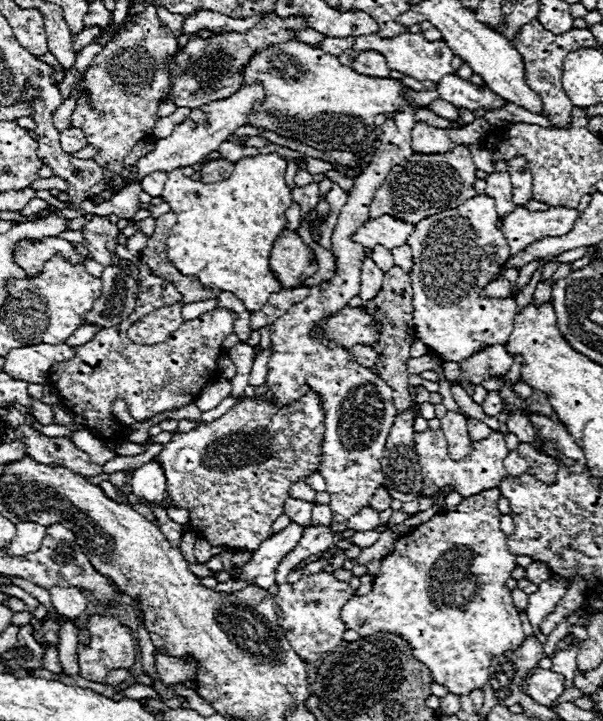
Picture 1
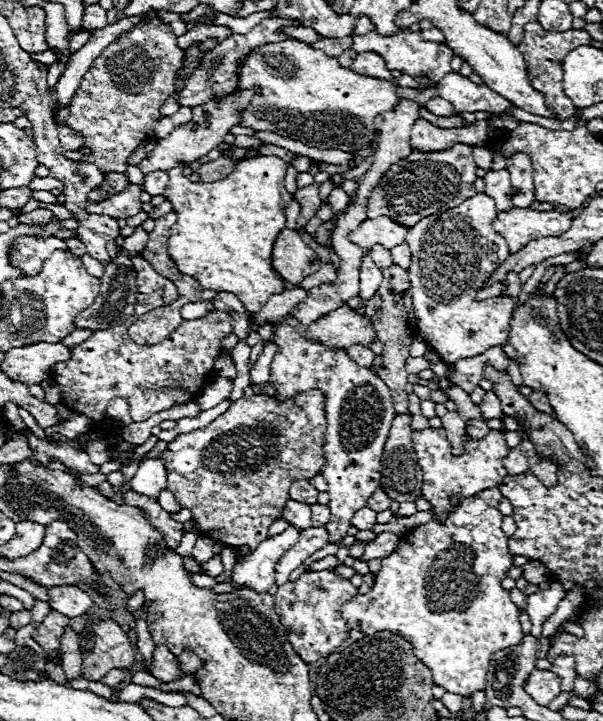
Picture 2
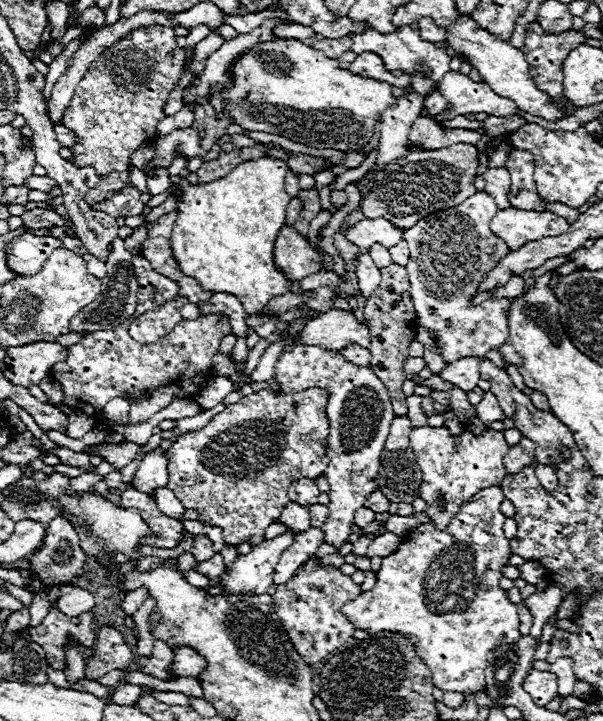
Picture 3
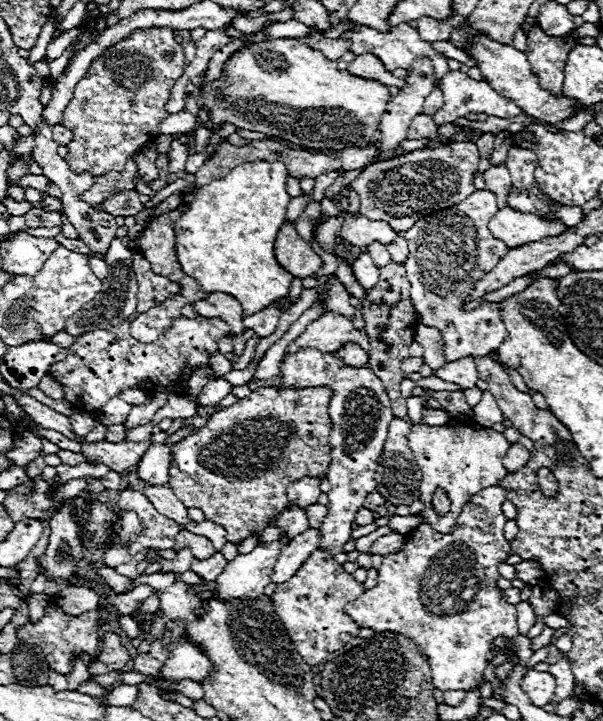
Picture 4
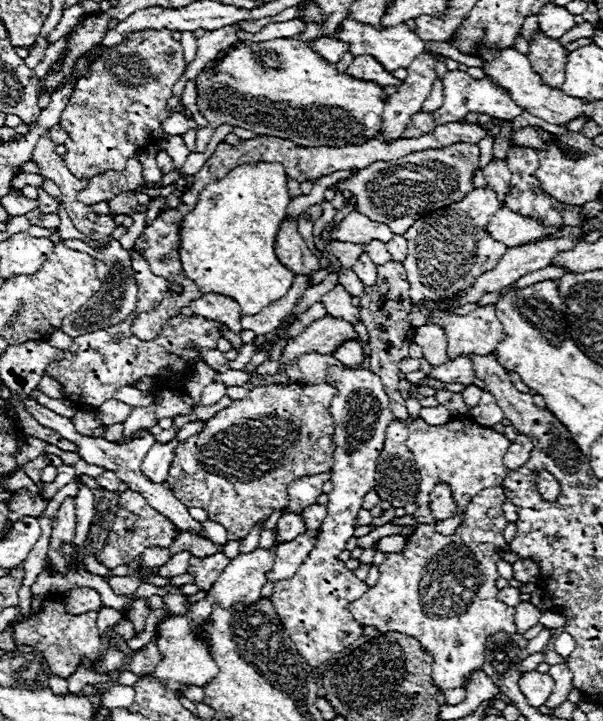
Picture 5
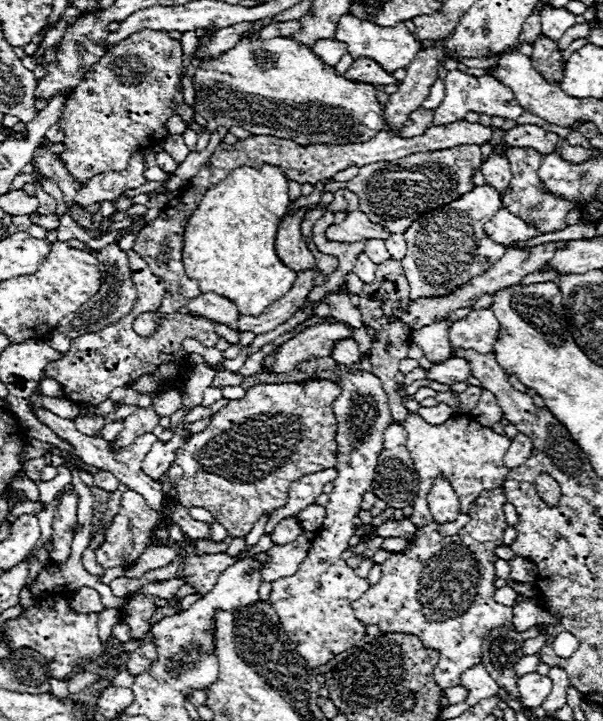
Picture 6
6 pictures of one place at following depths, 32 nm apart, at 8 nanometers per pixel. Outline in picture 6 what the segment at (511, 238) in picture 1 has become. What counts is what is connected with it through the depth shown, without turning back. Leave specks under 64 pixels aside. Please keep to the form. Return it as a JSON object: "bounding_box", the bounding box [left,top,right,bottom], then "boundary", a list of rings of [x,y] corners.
{"bounding_box":[484,208,540,244],"boundary":[[[500,208],[486,224],[484,224],[484,232],[492,242],[498,244],[514,244],[514,242],[522,242],[522,240],[530,240],[534,236],[538,236],[540,232],[536,232],[532,226],[524,224],[520,218],[512,216],[506,208]]]}

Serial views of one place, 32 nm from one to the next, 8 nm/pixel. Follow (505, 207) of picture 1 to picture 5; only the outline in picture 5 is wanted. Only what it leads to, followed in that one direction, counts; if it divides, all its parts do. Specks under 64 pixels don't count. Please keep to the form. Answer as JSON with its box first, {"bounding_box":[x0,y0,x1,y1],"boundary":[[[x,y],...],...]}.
{"bounding_box":[482,160,510,202],"boundary":[[[490,160],[490,164],[486,164],[482,168],[482,172],[484,172],[484,178],[486,178],[486,186],[490,186],[500,196],[500,202],[502,202],[508,188],[510,188],[508,162],[506,160]]]}

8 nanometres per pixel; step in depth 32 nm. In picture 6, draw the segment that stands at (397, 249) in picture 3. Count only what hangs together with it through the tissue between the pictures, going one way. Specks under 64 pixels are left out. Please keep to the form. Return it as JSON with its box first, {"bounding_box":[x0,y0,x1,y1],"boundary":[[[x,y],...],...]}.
{"bounding_box":[386,234,406,260],"boundary":[[[390,234],[390,238],[386,240],[386,248],[394,260],[402,260],[406,254],[406,242],[402,234]]]}

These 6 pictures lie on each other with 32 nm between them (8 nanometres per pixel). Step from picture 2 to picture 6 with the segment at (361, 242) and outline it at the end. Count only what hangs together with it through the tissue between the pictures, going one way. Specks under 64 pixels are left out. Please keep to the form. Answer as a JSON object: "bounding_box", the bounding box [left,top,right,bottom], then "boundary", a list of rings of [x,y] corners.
{"bounding_box":[324,210,390,242],"boundary":[[[354,210],[346,216],[344,222],[340,224],[332,224],[326,232],[324,232],[326,240],[330,242],[358,242],[362,238],[382,238],[386,240],[390,234],[380,228],[380,224],[372,224],[364,212]]]}

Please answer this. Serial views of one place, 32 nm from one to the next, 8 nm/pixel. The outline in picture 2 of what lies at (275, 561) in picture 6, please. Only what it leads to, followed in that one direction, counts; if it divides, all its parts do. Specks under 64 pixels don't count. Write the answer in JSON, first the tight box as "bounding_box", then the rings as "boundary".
{"bounding_box":[276,528,328,584],"boundary":[[[308,528],[300,532],[298,542],[276,564],[276,584],[286,584],[288,576],[304,564],[316,550],[328,544],[328,532],[324,528]]]}

